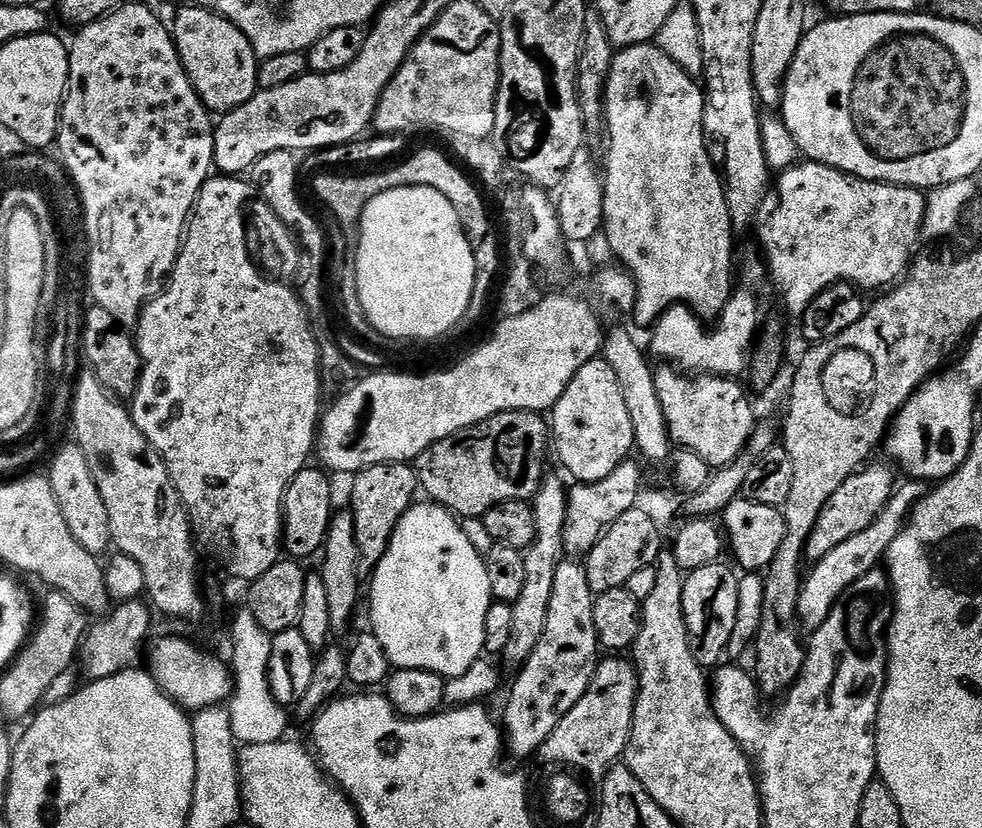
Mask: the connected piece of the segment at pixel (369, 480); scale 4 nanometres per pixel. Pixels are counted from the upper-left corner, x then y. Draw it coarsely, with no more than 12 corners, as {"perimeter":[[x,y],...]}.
{"perimeter":[[411,463],[370,466],[353,480],[358,570],[382,562],[417,499]]}

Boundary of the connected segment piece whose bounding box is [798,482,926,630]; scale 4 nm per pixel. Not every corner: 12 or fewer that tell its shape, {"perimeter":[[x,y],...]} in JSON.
{"perimeter":[[897,487],[866,526],[811,565],[798,598],[801,629],[820,628],[844,591],[881,567],[924,497]]}

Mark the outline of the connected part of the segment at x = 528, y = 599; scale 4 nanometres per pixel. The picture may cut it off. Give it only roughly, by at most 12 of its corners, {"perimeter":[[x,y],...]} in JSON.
{"perimeter":[[545,475],[531,505],[536,537],[502,659],[524,667],[542,642],[564,552],[568,492]]}

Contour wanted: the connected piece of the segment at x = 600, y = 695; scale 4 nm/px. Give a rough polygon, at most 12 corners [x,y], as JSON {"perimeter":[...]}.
{"perimeter":[[601,659],[538,756],[596,782],[627,753],[640,683]]}

